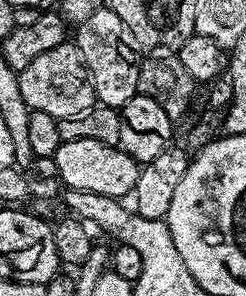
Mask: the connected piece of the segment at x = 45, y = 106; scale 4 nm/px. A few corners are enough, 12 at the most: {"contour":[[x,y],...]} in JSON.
{"contour":[[76,42],[17,72],[30,111],[59,121],[97,103]]}

